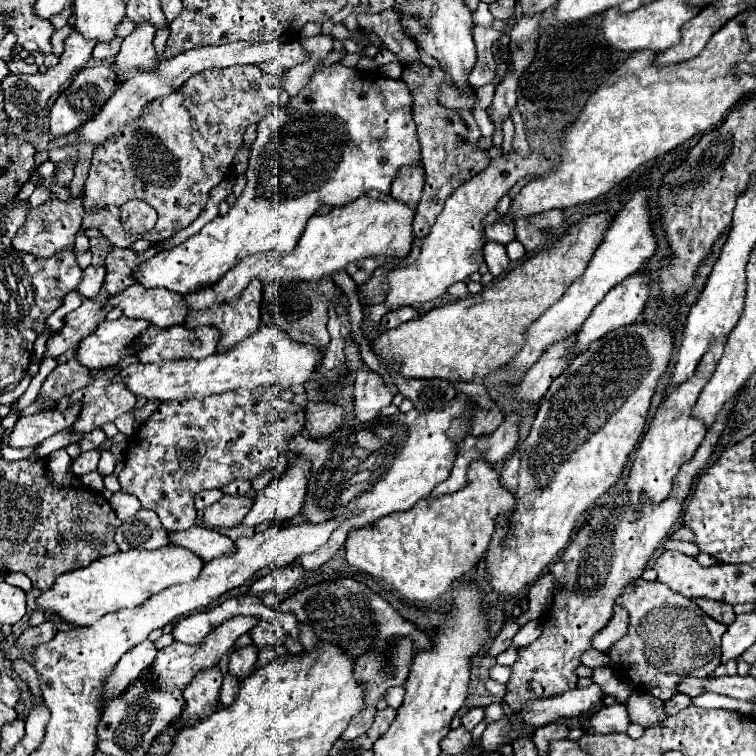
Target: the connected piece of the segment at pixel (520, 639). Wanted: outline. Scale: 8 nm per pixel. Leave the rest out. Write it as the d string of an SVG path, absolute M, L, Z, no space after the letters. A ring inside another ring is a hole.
M533 620L533 622L527 622L525 626L521 626L519 628L519 632L515 634L515 638L513 638L513 644L515 646L529 646L533 640L537 640L539 636L541 636L541 622L539 620Z

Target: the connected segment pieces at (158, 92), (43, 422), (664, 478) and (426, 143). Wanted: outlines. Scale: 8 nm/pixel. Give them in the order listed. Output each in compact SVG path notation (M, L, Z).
M295 40L295 42L289 42L289 44L283 44L283 48L279 42L265 42L265 44L259 44L259 42L231 42L231 44L223 44L223 46L211 46L211 48L197 48L197 50L189 50L189 52L183 52L175 58L169 58L165 62L161 62L157 68L153 68L151 72L147 74L137 74L137 76L129 76L123 84L119 84L119 88L115 90L115 94L103 104L101 112L89 120L87 124L83 124L81 132L79 132L79 138L83 140L89 140L93 142L95 146L103 144L103 140L111 138L119 128L121 124L125 124L127 120L133 120L135 116L139 116L139 112L143 110L143 106L155 98L161 98L169 92L173 92L175 88L179 88L189 76L201 72L201 70L207 70L207 68L217 68L217 66L237 66L237 64L261 64L261 62L267 62L267 60L273 60L277 54L279 54L279 62L285 66L285 68L293 68L301 62L307 60L307 52L303 50L301 42Z
M69 406L67 410L51 408L47 412L37 412L31 416L21 416L15 424L15 430L11 432L11 446L13 448L27 448L37 446L45 438L73 426L75 418L79 416L81 406Z
M719 338L715 340L715 344L711 344L711 348L703 354L703 360L697 364L697 370L695 374L685 380L683 384L679 384L677 388L673 388L665 400L659 404L651 424L649 424L649 430L647 434L643 436L641 444L637 446L635 450L635 458L633 458L633 466L631 466L631 472L629 472L629 494L631 494L631 504L633 506L641 506L639 504L639 492L645 490L651 504L659 504L663 502L669 492L671 492L671 482L675 478L675 474L679 472L679 468L691 460L691 454L695 454L695 450L699 448L701 440L705 438L705 422L695 418L691 414L695 402L697 402L697 396L701 394L703 386L711 380L713 372L715 372L715 366L723 354L723 346L725 346L727 338Z
M421 60L403 64L401 80L407 84L413 96L413 120L417 124L419 142L421 142L421 162L425 166L425 188L423 188L423 196L417 206L417 216L413 222L417 238L427 236L429 228L433 226L435 218L441 214L443 204L453 194L453 190L469 182L473 174L479 174L489 164L487 150L481 150L477 146L481 138L481 130L475 124L473 114L469 110L453 112L439 106L437 94L439 94L439 84L443 82L443 78L445 76L441 68L429 68Z

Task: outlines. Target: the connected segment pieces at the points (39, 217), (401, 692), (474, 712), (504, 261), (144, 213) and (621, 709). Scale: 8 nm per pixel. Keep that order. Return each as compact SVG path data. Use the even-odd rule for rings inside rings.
M81 194L71 196L69 200L47 198L35 210L31 210L31 214L27 216L27 222L17 230L17 234L13 238L13 248L25 250L25 252L39 256L39 258L53 256L55 252L73 246L75 234L81 228L81 220L83 220L83 196Z
M393 686L393 688L389 688L387 692L385 692L385 700L387 700L387 706L389 708L399 708L401 706L401 702L403 702L403 696L405 696L405 688L403 686Z
M471 708L465 716L461 716L461 724L471 732L483 720L483 712L483 708Z
M489 240L489 242L485 244L483 250L485 250L485 262L487 262L489 272L491 272L493 276L501 276L501 274L505 274L507 268L509 268L509 262L511 262L509 256L507 256L505 246L499 244L499 242Z
M131 200L121 210L121 224L129 234L143 234L155 226L155 210L149 208L147 202Z
M623 704L601 706L601 710L597 710L591 718L583 722L583 730L593 730L597 734L627 732L627 726L629 726L629 716Z

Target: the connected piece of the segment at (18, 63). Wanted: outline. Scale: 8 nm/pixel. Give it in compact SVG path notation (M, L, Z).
M21 58L9 60L9 62L7 62L7 68L9 68L11 74L37 74L37 72L39 72L37 64L25 62L25 60L21 60Z

